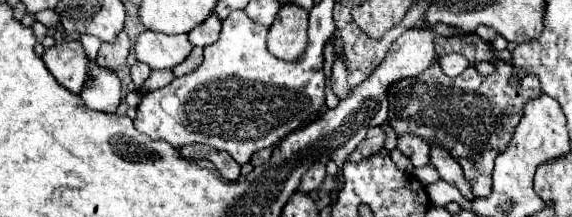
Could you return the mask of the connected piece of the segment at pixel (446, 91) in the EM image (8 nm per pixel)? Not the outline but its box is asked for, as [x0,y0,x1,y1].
[387,34,541,198]

